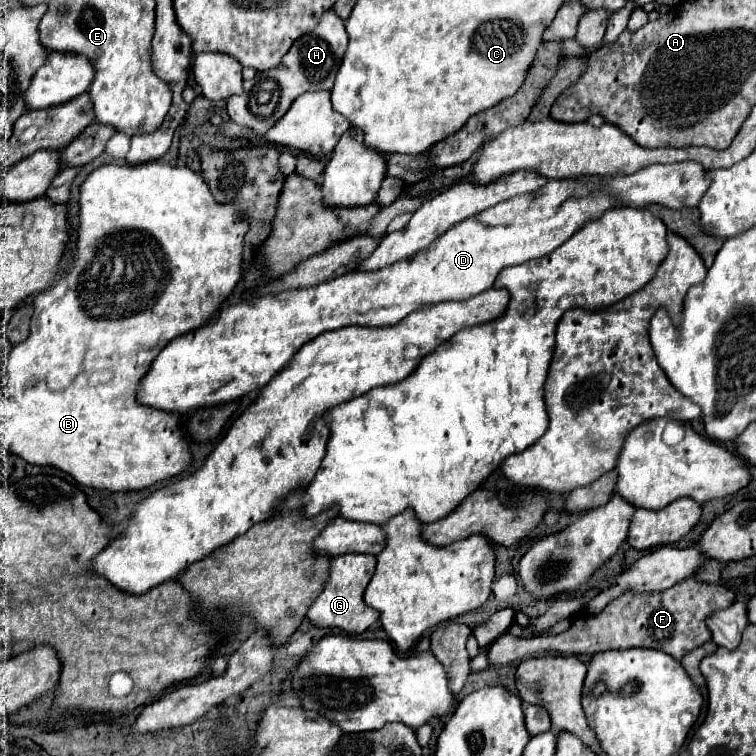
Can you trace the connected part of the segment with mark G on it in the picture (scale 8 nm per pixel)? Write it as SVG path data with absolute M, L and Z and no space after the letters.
M350 553L350 555L332 557L330 579L326 581L324 591L314 599L312 607L308 607L306 619L316 627L342 629L348 635L366 631L376 621L376 611L372 611L372 607L368 607L362 599L364 589L374 575L374 569L376 569L376 557L372 557L372 555Z

